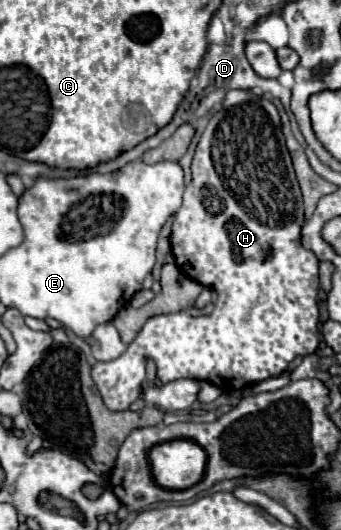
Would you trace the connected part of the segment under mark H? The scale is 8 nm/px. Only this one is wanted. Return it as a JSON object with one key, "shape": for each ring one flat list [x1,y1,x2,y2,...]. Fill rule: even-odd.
{"shape":[[248,89,230,91,222,109,212,115,200,137,192,161,192,181,184,191,182,207,174,215,170,235,178,269,200,285,214,289,218,293,216,307,210,315,198,317,192,317,186,311,150,317,138,337,120,357,94,363,92,379,106,407,110,411,128,411,130,405,140,397,146,359,156,363,160,381,190,377,208,381,222,391,234,391,280,375,296,355,312,355,320,343,316,335,316,295,320,285,316,255,306,251,300,243,302,223,302,193,292,169,290,153,286,149,282,121,276,105]]}

